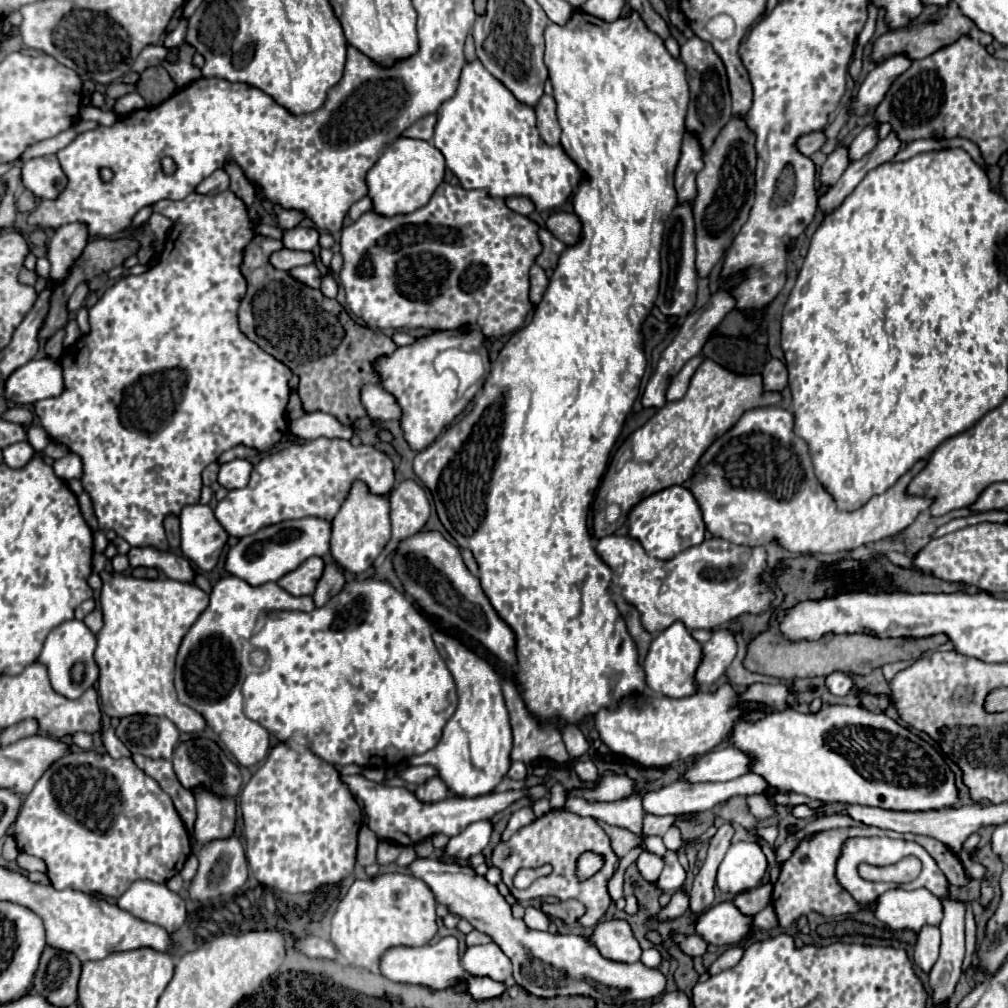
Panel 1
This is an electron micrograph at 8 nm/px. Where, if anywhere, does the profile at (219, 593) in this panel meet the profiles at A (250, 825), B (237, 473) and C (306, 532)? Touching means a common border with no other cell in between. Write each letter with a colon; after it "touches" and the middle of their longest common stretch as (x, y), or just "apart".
A: touches (264, 759)
B: apart
C: touches (251, 583)

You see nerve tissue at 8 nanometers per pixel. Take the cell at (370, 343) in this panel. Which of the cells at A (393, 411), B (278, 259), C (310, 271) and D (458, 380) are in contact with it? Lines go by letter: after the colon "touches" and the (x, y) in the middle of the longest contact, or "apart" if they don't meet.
A: touches (361, 398)
B: touches (273, 265)
C: touches (301, 281)
D: touches (377, 360)

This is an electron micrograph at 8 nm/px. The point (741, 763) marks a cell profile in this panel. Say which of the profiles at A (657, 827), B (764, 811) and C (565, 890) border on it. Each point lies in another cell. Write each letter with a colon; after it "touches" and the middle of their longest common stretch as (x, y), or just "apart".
A: apart
B: apart
C: apart

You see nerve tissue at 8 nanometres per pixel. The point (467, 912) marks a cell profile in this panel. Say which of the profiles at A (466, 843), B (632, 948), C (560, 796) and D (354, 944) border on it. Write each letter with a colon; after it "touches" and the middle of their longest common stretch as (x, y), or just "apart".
A: touches (448, 858)
B: touches (606, 957)
C: apart
D: touches (426, 884)

